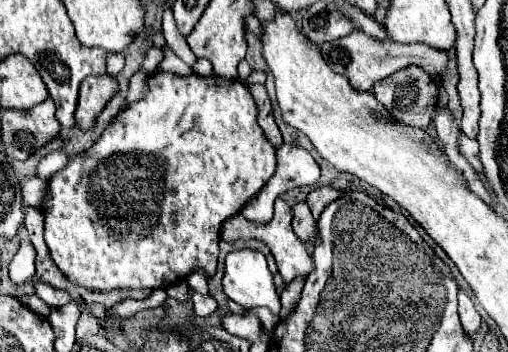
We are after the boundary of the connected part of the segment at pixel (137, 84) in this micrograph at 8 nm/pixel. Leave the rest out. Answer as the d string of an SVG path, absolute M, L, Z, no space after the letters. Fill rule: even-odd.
M135 72L133 76L131 76L131 80L129 80L129 90L127 90L127 96L125 96L125 102L123 102L123 106L129 106L131 102L135 102L135 100L139 100L143 94L145 94L145 80L147 80L147 76L151 76L149 72Z

